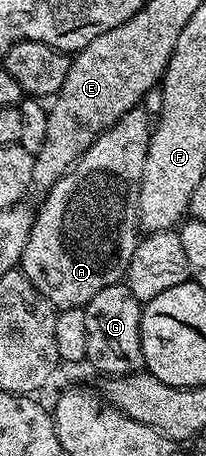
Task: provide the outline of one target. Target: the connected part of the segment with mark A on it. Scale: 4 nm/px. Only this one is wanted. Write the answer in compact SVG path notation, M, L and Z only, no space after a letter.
M135 108L119 122L103 130L102 135L78 157L51 190L45 191L42 207L37 207L34 226L22 253L22 275L58 310L84 308L100 288L117 286L125 279L132 252L138 247L140 227L137 202L140 196L141 170L144 168L152 129L152 118Z

